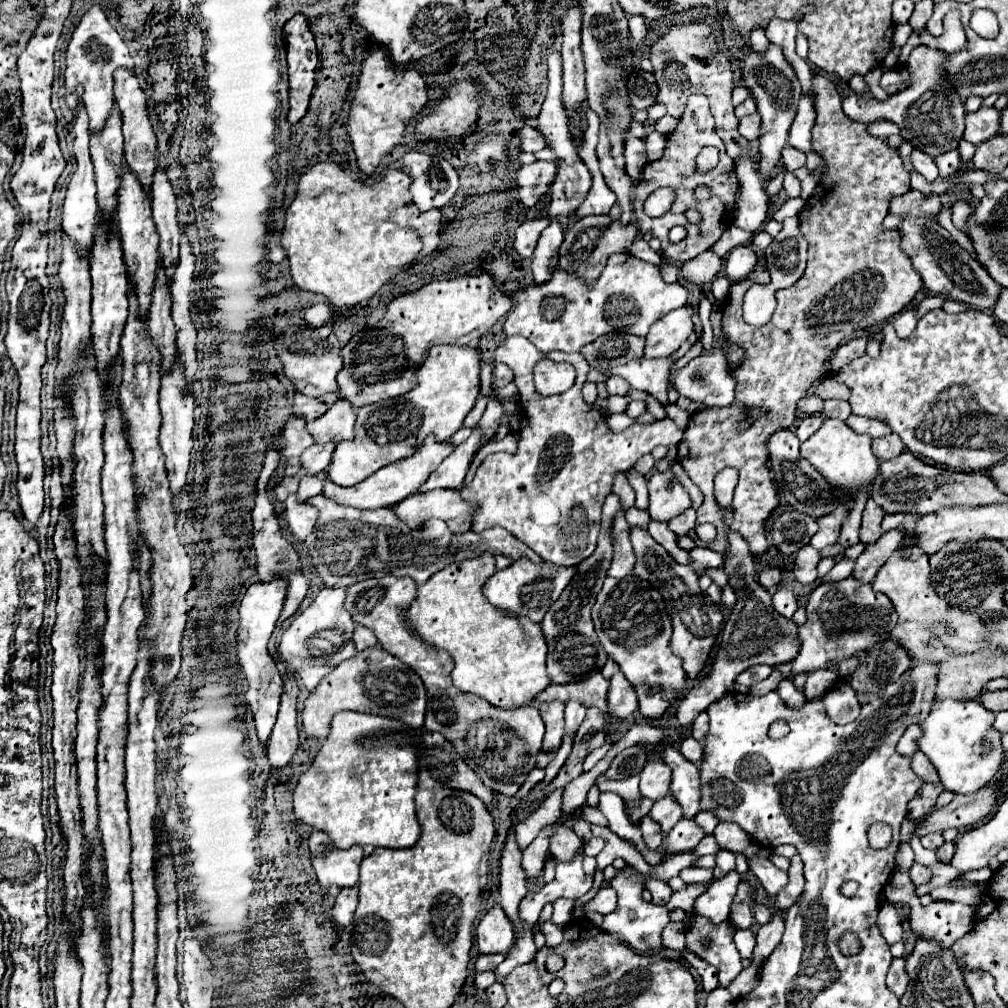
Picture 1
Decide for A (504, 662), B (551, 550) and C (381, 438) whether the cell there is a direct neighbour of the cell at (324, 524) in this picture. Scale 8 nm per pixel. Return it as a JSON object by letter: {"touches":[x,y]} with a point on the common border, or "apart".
{"A":{"touches":[449,564]},"B":{"touches":[521,541]},"C":"apart"}

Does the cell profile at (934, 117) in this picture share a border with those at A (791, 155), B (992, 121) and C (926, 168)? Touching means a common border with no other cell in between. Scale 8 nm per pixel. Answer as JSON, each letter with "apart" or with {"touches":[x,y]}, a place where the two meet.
{"A":"apart","B":{"touches":[963,124]},"C":{"touches":[923,151]}}

